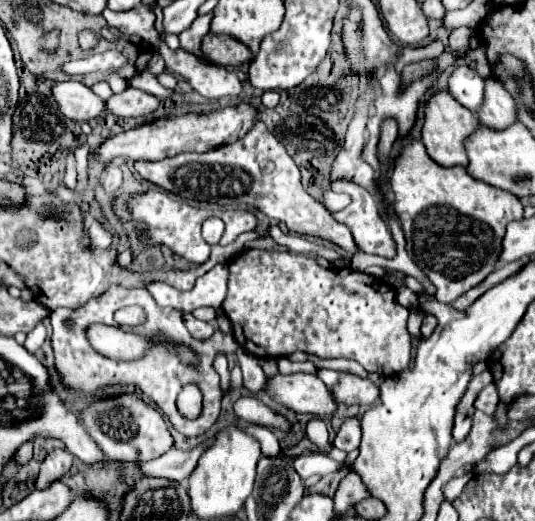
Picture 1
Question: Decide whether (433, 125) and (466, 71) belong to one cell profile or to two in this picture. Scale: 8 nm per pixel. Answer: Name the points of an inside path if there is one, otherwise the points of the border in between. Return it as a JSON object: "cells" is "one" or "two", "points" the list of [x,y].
{"cells":"two","points":[[446,89],[454,97],[454,100],[456,100],[456,102],[459,102],[464,108],[467,108],[468,110],[470,110],[470,112],[473,113]]}

